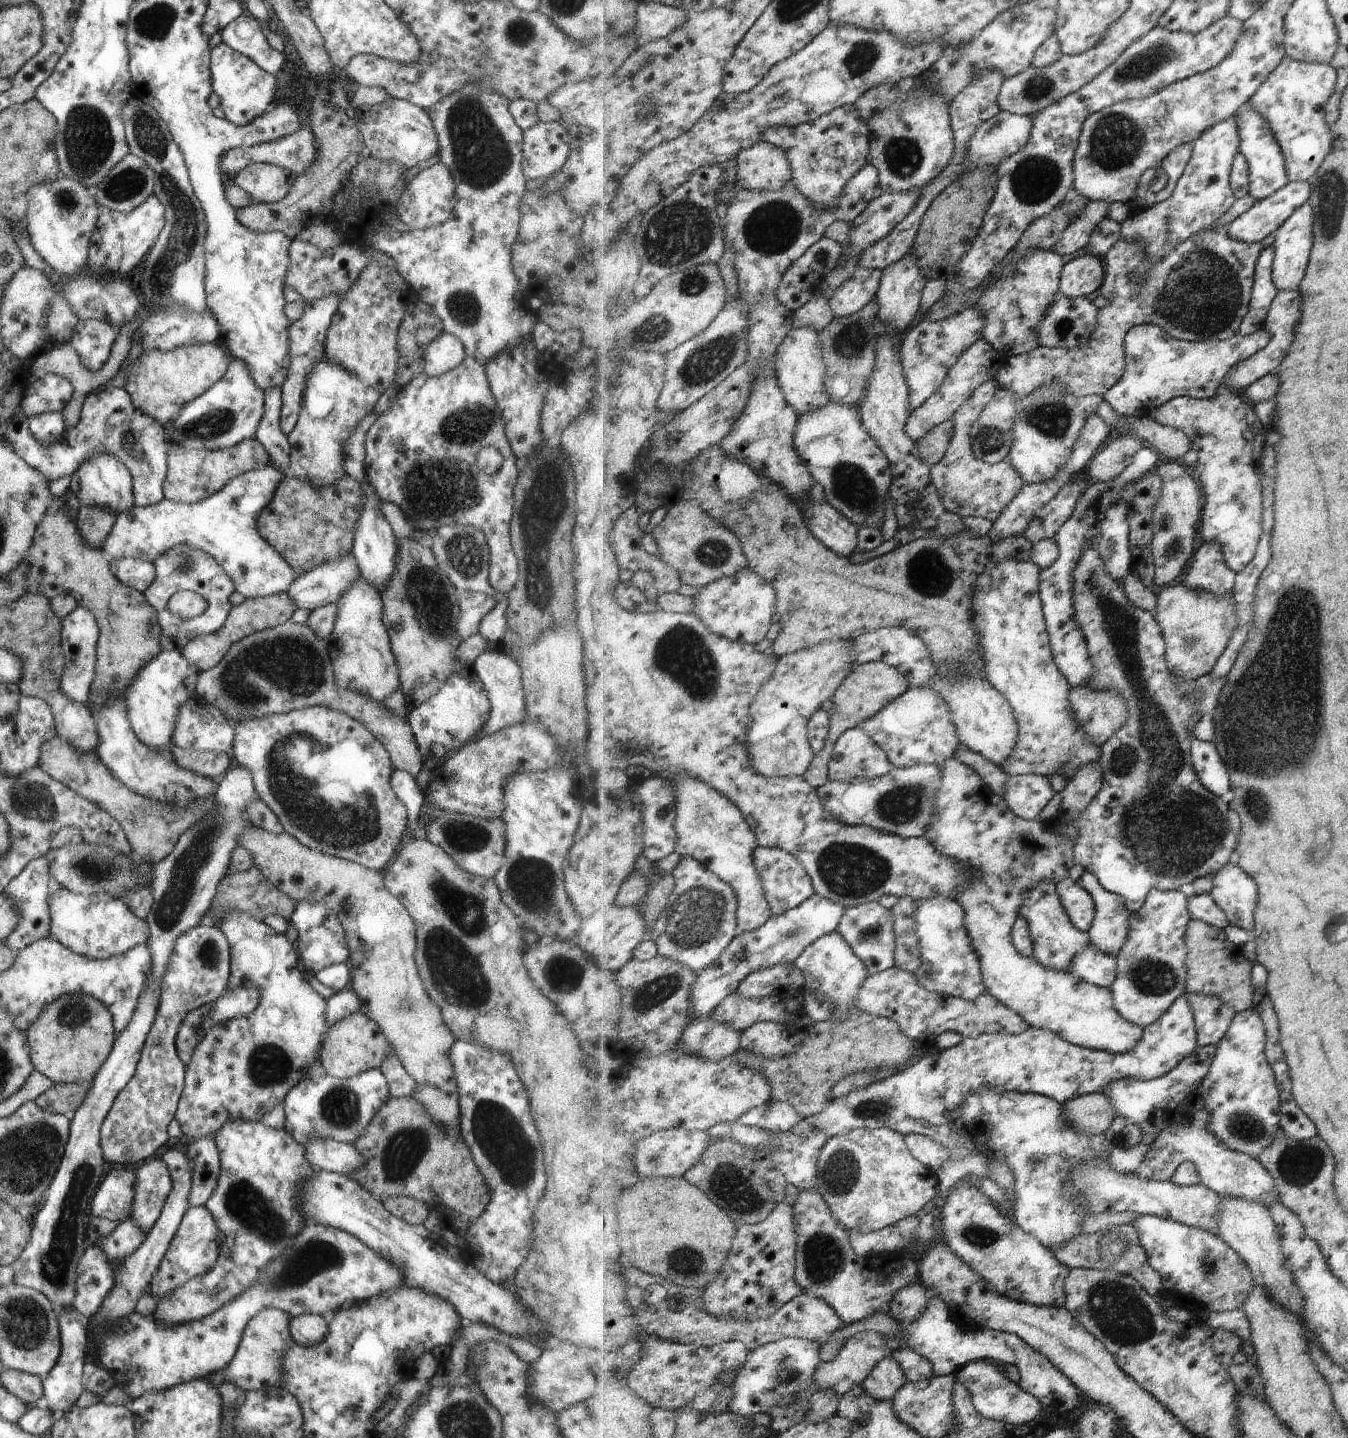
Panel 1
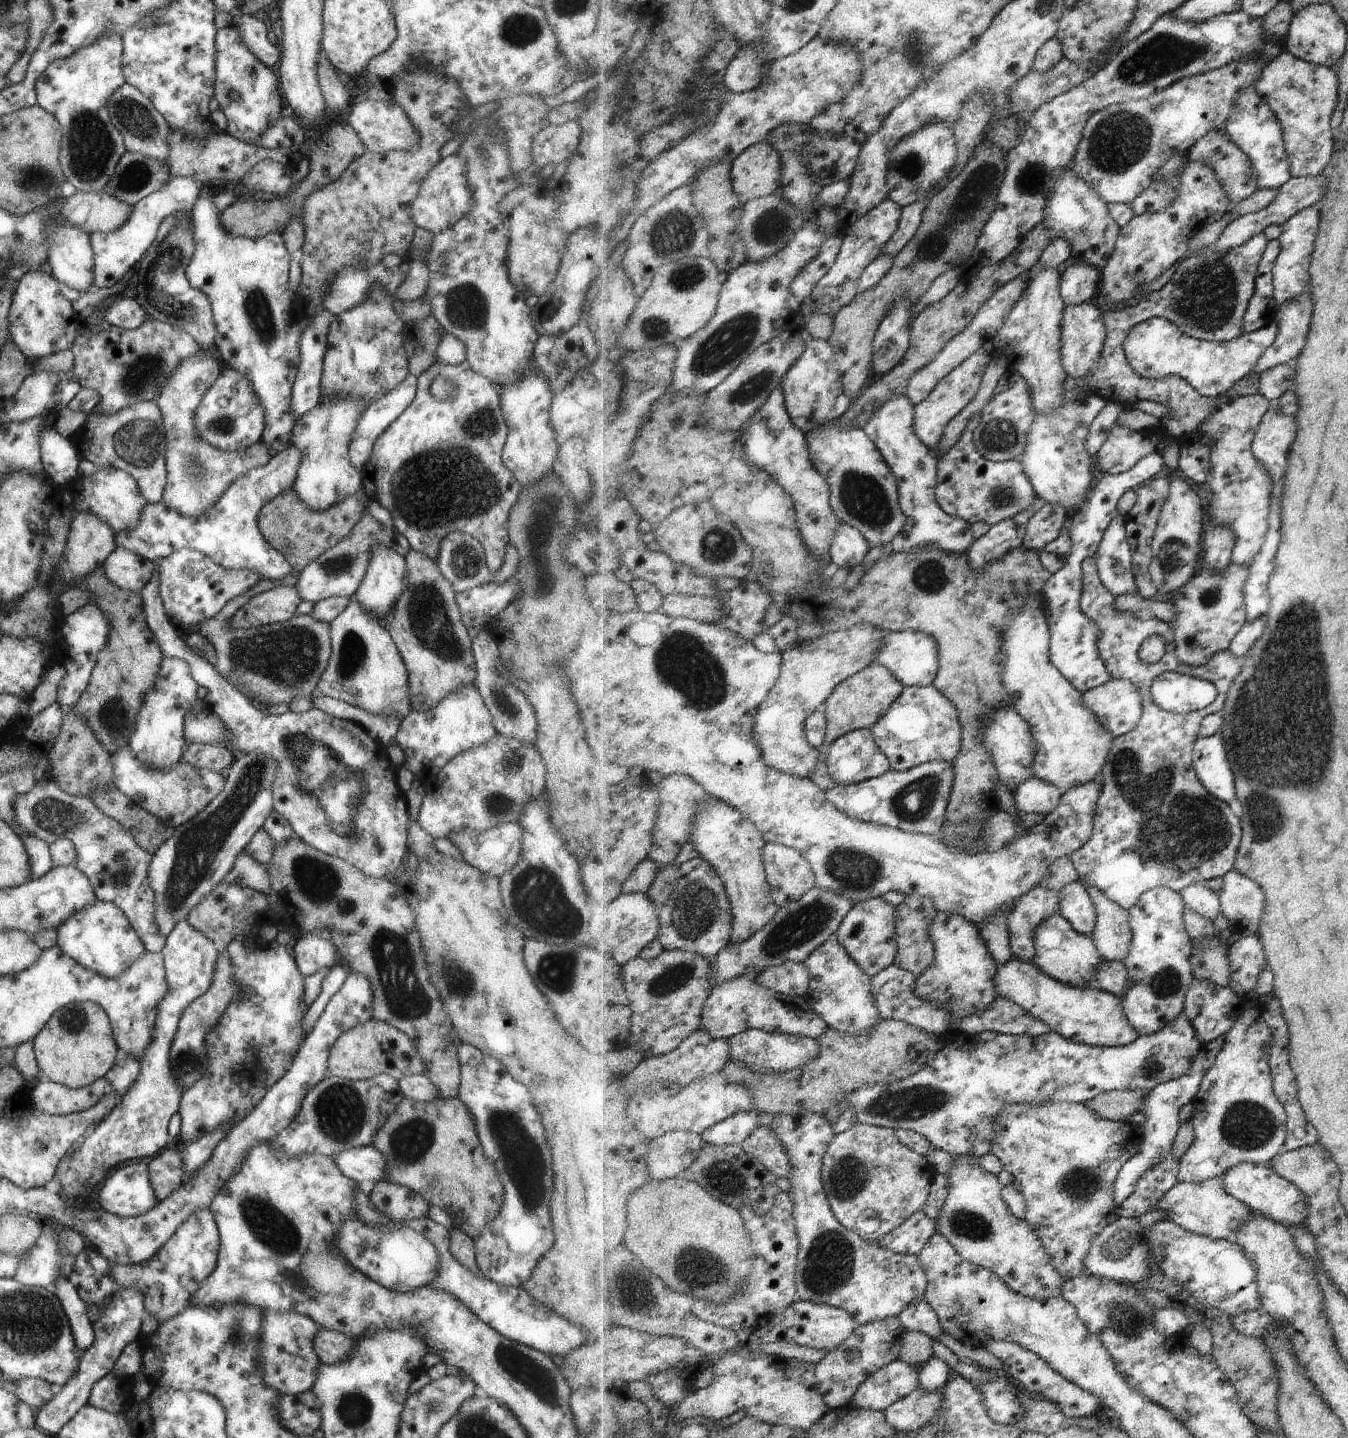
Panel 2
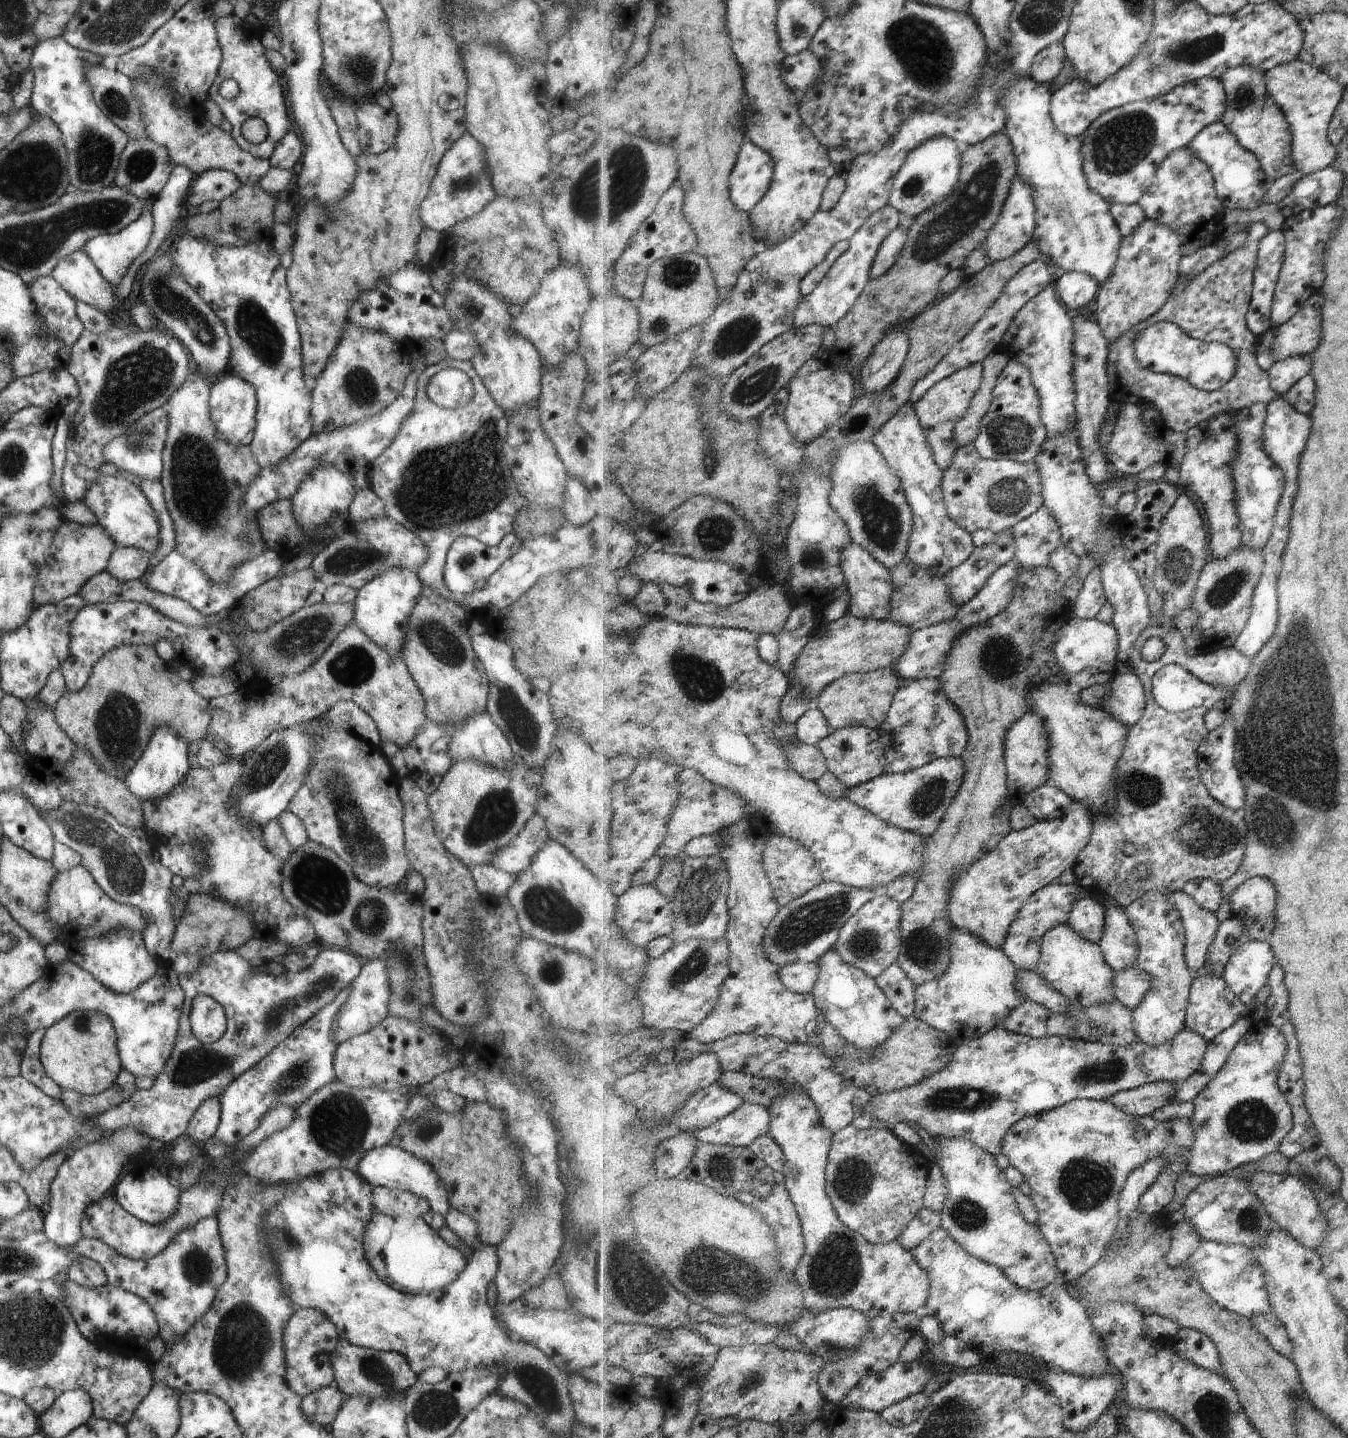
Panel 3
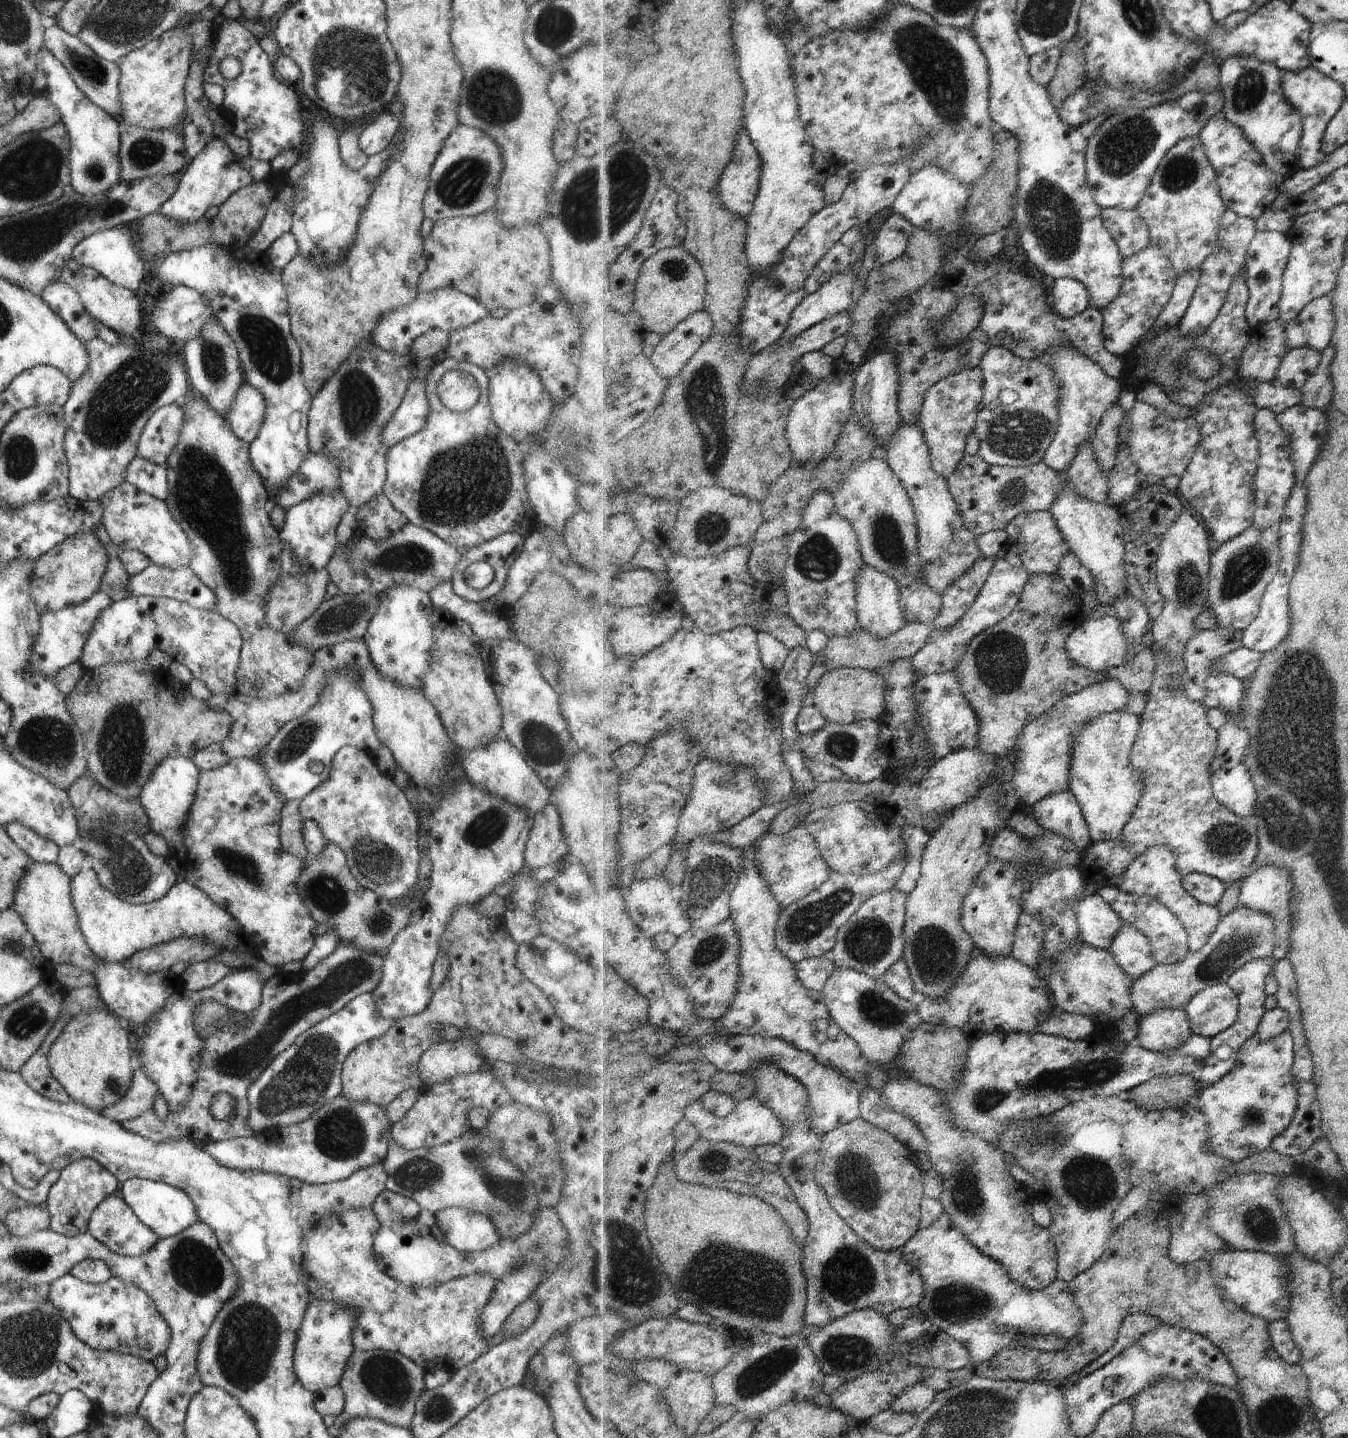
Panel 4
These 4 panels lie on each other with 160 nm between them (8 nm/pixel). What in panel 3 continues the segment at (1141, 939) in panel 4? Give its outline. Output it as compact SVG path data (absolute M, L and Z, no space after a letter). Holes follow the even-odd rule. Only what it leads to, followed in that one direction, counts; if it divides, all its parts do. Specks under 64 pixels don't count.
M1107 903L1106 930L1099 944L1114 971L1124 971L1137 966L1140 944L1124 907Z

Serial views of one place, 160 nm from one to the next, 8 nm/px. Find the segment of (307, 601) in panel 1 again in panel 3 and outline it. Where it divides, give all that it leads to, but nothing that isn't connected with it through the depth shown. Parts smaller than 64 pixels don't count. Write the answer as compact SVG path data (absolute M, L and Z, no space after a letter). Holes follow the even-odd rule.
M381 517L372 521L349 522L343 533L312 556L310 567L316 580L321 581L325 588L330 584L341 583L357 590L375 575L391 567L417 572L427 559L427 547L415 533L387 517Z

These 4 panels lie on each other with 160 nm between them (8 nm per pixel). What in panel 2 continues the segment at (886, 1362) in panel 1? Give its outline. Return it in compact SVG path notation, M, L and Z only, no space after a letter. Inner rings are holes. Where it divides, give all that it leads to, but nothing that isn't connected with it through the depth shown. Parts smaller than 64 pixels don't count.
M897 1359L891 1364L881 1368L881 1370L878 1370L875 1374L869 1376L865 1382L861 1383L861 1386L859 1386L857 1392L853 1395L851 1406L867 1409L868 1411L885 1412L892 1404L909 1396L909 1394L920 1387L920 1375L921 1371L916 1370L913 1365Z

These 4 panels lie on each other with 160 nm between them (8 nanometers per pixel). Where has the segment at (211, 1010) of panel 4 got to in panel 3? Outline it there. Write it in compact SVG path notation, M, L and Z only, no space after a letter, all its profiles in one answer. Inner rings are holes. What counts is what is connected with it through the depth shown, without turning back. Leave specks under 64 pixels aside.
M322 947L316 959L301 969L292 973L285 971L273 976L269 973L251 974L246 960L237 956L233 951L219 951L202 958L199 968L190 973L181 973L178 977L179 986L183 989L184 999L178 1018L178 1031L169 1058L159 1075L154 1078L151 1088L137 1089L131 1097L118 1104L116 1108L107 1109L107 1112L94 1117L90 1121L94 1127L103 1132L132 1127L152 1139L164 1142L166 1146L172 1144L186 1131L188 1122L195 1109L211 1097L221 1096L224 1088L237 1078L242 1072L251 1068L260 1058L263 1058L276 1044L287 1038L292 1030L311 1018L321 1007L330 1003L340 990L349 986L352 980L360 973L364 961L347 952L345 949ZM195 995L207 995L218 1002L226 1014L225 1032L213 1042L202 1043L191 1032L188 1014Z

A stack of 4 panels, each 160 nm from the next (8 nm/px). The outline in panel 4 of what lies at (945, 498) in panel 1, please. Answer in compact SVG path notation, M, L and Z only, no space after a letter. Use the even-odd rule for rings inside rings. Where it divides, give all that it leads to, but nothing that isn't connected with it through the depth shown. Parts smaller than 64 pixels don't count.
M979 454L965 455L960 467L948 478L950 491L960 504L966 527L976 534L1005 531L1016 516L1033 511L1049 511L1064 490L1061 474L1043 462L1032 467L990 465Z

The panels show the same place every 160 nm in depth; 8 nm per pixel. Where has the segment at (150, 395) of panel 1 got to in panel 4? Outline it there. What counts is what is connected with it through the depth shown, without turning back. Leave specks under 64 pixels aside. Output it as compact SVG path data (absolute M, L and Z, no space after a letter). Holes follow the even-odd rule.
M181 399L180 402L184 408L184 423L164 464L167 485L164 501L192 546L188 567L213 591L215 610L239 629L242 645L234 672L237 679L236 692L253 699L268 699L287 691L295 691L304 681L305 671L312 664L314 652L299 643L291 645L288 633L272 629L266 621L266 595L280 573L282 544L268 517L273 504L269 502L261 477L248 457L250 444L237 438L228 422L213 412L205 399Z

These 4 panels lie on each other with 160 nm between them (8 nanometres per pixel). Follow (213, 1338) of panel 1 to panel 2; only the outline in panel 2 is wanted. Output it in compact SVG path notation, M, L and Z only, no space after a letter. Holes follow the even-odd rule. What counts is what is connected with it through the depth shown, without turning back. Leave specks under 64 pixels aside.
M347 1219L341 1223L333 1244L363 1276L393 1292L404 1293L425 1287L437 1276L436 1248L420 1232L399 1221L389 1225L368 1225L359 1219Z

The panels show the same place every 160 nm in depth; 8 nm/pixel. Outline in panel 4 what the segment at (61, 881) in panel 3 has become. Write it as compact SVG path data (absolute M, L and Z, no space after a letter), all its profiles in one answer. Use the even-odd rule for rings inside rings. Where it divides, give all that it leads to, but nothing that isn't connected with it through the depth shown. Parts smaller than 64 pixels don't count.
M89 869L70 877L70 899L87 946L101 961L123 961L138 950L179 937L198 937L221 951L247 953L257 958L255 949L237 920L186 880L175 881L168 892L157 900L128 903L103 888L95 871Z

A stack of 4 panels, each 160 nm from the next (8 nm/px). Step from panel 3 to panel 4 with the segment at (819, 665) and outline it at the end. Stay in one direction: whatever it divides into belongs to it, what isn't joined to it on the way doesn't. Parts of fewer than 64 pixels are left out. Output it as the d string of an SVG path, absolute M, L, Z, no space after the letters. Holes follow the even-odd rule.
M908 622L899 632L886 639L863 628L850 635L831 637L824 650L826 669L832 671L849 667L876 671L889 664L896 664L901 659L912 658L928 643L934 628L932 623Z

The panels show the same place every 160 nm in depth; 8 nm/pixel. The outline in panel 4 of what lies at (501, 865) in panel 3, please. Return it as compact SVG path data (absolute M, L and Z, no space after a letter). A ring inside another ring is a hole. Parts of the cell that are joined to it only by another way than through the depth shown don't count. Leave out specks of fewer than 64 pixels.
M548 802L532 818L532 827L524 846L524 864L537 868L567 858L568 846L561 828L558 810Z

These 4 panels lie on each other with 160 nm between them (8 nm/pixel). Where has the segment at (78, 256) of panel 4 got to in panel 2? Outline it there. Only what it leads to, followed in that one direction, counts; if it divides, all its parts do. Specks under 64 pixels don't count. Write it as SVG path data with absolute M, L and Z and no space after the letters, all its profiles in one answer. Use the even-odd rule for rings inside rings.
M175 176L170 178L163 188L138 200L133 206L130 215L115 230L102 233L97 231L89 235L92 250L93 289L113 286L125 274L125 271L135 265L146 248L154 241L154 236L161 220L166 214L175 211L190 211L198 197L201 184L189 176Z

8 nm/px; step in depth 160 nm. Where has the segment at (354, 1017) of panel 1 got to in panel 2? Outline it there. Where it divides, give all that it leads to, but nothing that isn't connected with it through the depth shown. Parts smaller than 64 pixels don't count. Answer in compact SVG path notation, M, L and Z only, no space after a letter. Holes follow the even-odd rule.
M371 1018L361 1025L348 1028L337 1037L330 1048L326 1068L333 1077L350 1081L362 1081L380 1074L397 1081L400 1077L423 1075L426 1066L404 1032L392 1024Z

